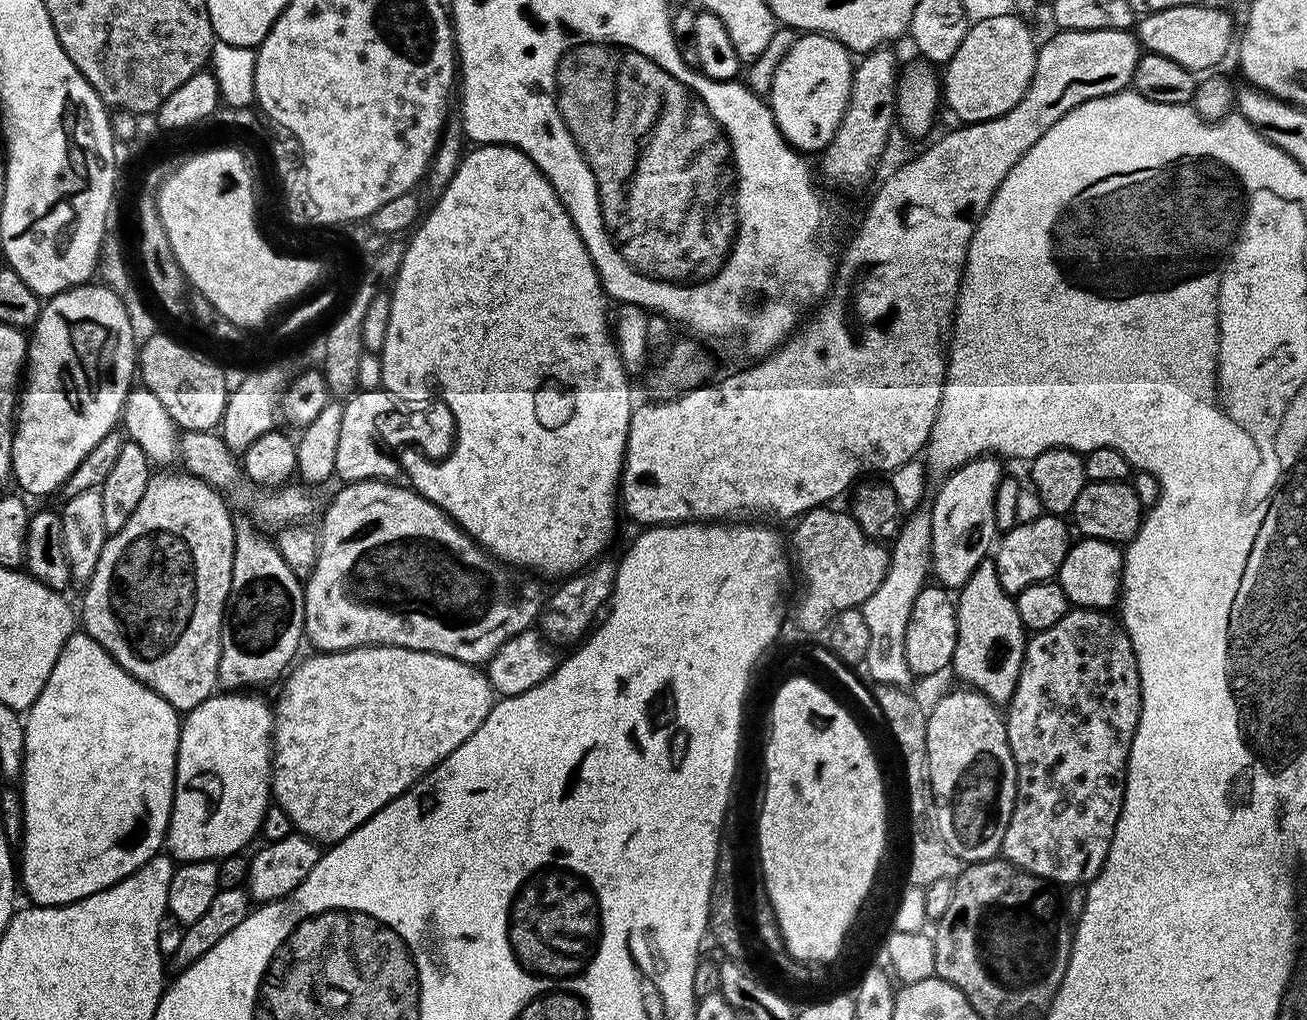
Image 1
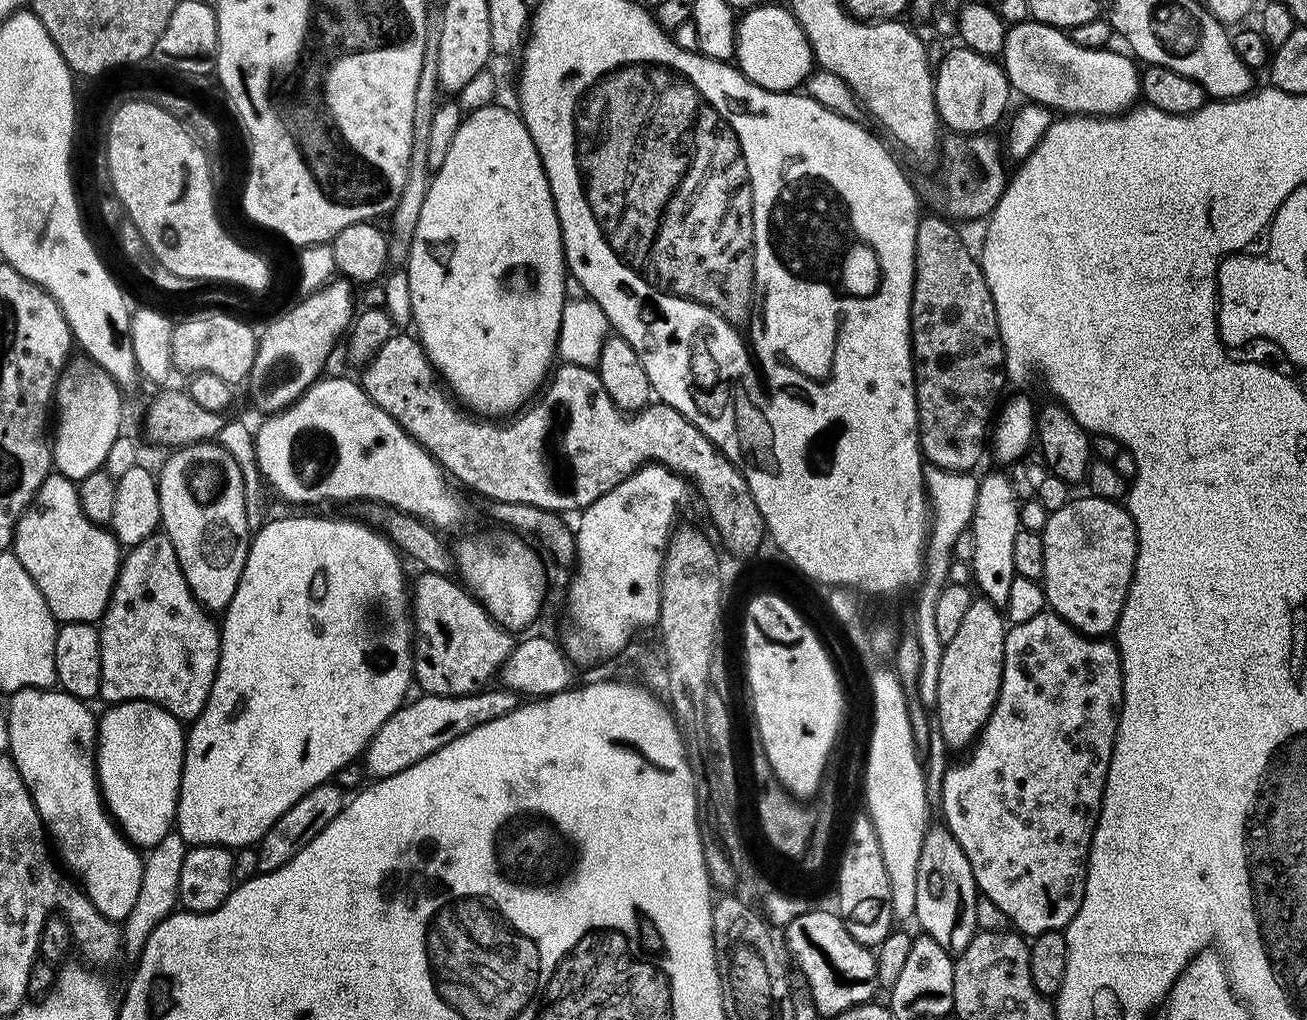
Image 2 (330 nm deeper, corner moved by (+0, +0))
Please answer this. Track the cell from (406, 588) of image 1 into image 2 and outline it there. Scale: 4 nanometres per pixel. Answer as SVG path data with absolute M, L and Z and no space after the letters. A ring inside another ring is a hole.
M464 536L450 551L455 571L460 572L469 592L503 628L528 628L544 604L544 564L541 553L523 539L504 540L499 544L488 536Z

